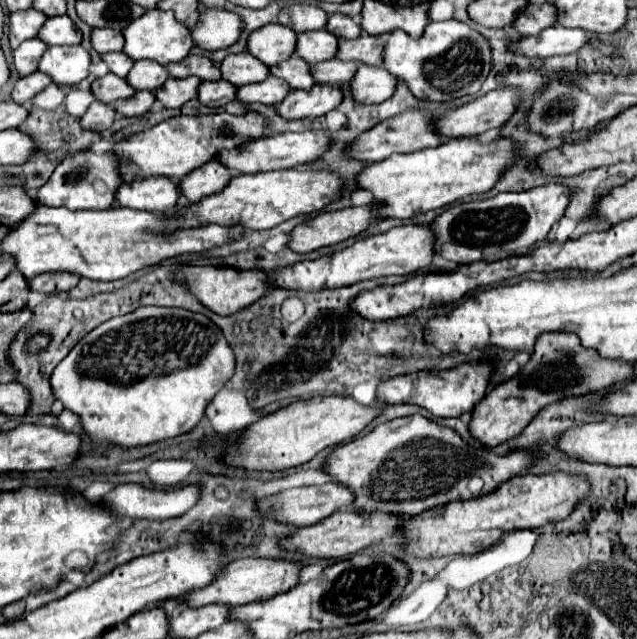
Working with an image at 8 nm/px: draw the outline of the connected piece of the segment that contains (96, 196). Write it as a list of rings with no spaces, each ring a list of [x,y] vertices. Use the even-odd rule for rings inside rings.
[[[81,151],[67,157],[63,163],[57,165],[49,181],[37,191],[35,203],[41,207],[67,207],[71,211],[81,209],[109,209],[113,205],[113,191],[123,183],[121,175],[117,175],[117,159],[113,153],[95,155],[91,151]]]

